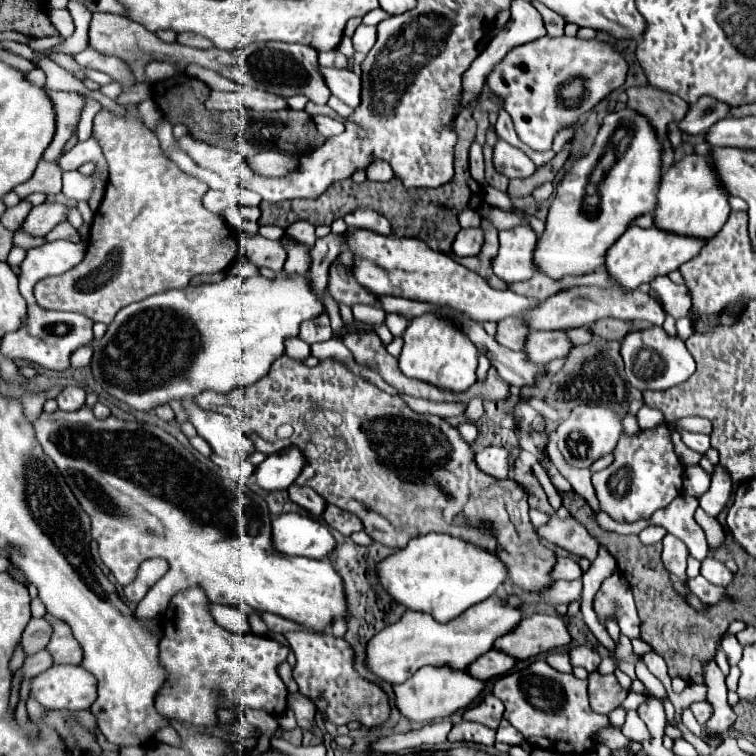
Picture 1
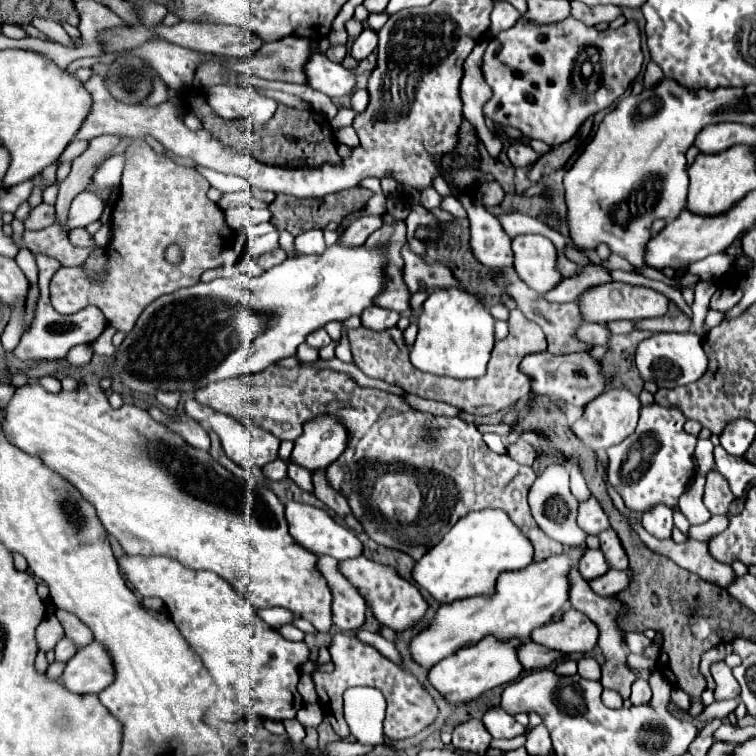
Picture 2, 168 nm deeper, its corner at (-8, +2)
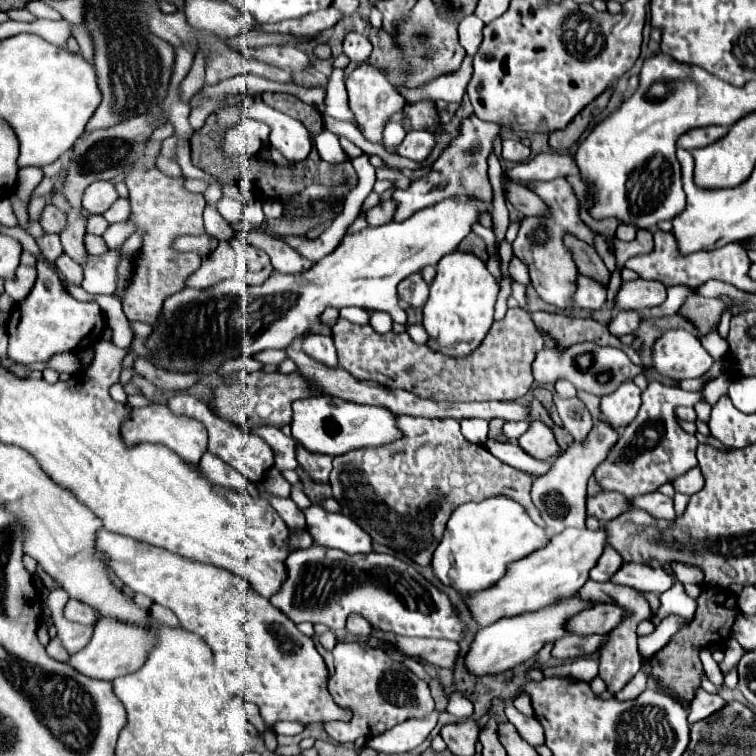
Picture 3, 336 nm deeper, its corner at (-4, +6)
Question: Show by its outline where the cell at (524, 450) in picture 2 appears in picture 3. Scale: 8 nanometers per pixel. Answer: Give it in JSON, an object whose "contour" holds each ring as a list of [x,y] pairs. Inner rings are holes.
{"contour":[[[539,420],[531,422],[529,430],[517,440],[517,444],[537,460],[549,460],[559,452],[553,432]]]}

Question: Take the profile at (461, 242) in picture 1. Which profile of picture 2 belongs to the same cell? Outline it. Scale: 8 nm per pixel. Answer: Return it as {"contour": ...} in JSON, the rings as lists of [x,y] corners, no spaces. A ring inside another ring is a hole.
{"contour":[[[441,176],[433,180],[433,188],[441,196],[453,196],[465,208],[471,222],[471,248],[475,258],[487,268],[513,268],[509,236],[503,232],[499,220],[471,194],[455,194]]]}

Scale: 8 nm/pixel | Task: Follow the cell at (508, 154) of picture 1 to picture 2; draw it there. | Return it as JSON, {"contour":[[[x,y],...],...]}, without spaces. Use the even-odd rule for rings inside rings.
{"contour":[[[513,142],[509,146],[509,150],[507,150],[507,156],[509,156],[509,160],[511,160],[511,164],[515,168],[519,168],[519,166],[531,166],[539,158],[537,152],[529,144],[523,144],[523,142]]]}

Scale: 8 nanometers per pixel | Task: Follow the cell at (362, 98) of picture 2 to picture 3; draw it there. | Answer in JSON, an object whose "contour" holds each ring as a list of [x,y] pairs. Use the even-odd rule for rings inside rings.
{"contour":[[[359,64],[347,76],[345,86],[347,86],[347,92],[349,92],[349,108],[353,110],[355,120],[361,126],[363,136],[369,142],[381,142],[381,132],[383,132],[383,126],[385,126],[387,118],[401,112],[401,108],[405,104],[405,98],[395,90],[395,86],[391,82],[387,82],[387,78],[377,68],[369,66],[369,64]]]}

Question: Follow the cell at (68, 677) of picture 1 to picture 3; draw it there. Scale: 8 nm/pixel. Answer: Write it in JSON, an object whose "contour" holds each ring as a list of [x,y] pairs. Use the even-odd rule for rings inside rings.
{"contour":[[[101,618],[95,624],[95,630],[93,630],[89,644],[83,650],[79,650],[77,654],[73,654],[69,658],[69,662],[71,662],[71,668],[75,668],[83,676],[111,682],[119,676],[131,674],[137,668],[141,668],[145,658],[147,658],[147,652],[151,650],[151,644],[153,644],[151,632],[137,628],[137,626],[131,626],[131,624],[121,624],[115,620],[103,620]]]}

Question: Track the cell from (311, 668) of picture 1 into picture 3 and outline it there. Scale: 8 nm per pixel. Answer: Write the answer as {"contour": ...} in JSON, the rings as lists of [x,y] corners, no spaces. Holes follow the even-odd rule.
{"contour":[[[337,642],[333,648],[333,658],[335,674],[331,676],[327,690],[339,708],[347,708],[353,714],[353,718],[347,722],[335,720],[323,724],[325,732],[335,742],[355,742],[359,736],[371,738],[405,720],[425,718],[435,710],[433,698],[429,694],[429,684],[417,678],[403,664],[391,660],[381,648],[369,646],[365,642]]]}

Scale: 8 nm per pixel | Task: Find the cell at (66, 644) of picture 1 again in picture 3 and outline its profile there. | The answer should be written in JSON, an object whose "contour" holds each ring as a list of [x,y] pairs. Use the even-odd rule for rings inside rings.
{"contour":[[[77,600],[67,602],[65,618],[71,622],[97,622],[97,614],[91,612],[91,608],[87,604],[81,604]]]}

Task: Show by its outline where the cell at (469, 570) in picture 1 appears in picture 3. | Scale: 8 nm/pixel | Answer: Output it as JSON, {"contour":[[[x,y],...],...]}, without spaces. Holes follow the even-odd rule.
{"contour":[[[505,496],[467,502],[451,514],[445,536],[433,554],[431,568],[443,586],[451,586],[461,594],[471,594],[493,586],[505,574],[509,562],[543,548],[547,540],[545,530],[533,524],[527,512]]]}

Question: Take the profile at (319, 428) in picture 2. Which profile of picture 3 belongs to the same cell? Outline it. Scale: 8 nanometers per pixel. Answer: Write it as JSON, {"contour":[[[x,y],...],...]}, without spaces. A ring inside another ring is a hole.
{"contour":[[[335,396],[295,400],[291,430],[293,430],[293,438],[303,448],[307,448],[307,452],[327,454],[327,456],[339,456],[365,446],[387,444],[399,438],[393,412],[369,404],[353,404]]]}

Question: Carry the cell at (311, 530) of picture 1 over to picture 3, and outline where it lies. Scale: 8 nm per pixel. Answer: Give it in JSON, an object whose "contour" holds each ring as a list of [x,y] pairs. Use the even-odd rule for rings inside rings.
{"contour":[[[319,504],[305,508],[303,514],[307,520],[307,532],[311,532],[315,544],[339,548],[347,554],[367,554],[373,550],[369,534],[351,518],[343,514],[331,514]]]}

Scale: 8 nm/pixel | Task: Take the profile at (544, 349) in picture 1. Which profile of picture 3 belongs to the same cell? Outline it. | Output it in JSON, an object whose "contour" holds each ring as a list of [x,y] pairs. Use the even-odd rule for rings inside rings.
{"contour":[[[615,312],[607,328],[611,328],[613,336],[623,336],[635,332],[639,322],[641,322],[641,312]]]}

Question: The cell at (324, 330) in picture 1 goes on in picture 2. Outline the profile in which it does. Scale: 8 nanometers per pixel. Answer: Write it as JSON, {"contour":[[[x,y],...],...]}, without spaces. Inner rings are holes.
{"contour":[[[321,328],[319,332],[313,332],[311,336],[307,336],[307,344],[319,350],[319,348],[323,348],[323,346],[331,344],[331,338],[329,338],[329,334],[327,334],[327,332]]]}

